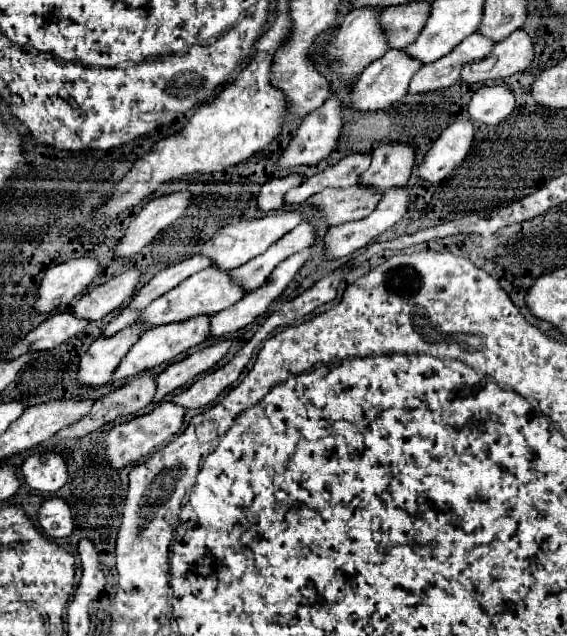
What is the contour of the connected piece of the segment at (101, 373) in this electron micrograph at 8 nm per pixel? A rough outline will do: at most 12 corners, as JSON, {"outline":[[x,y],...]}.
{"outline":[[135,326],[95,340],[79,360],[75,382],[107,384],[139,340]]}

